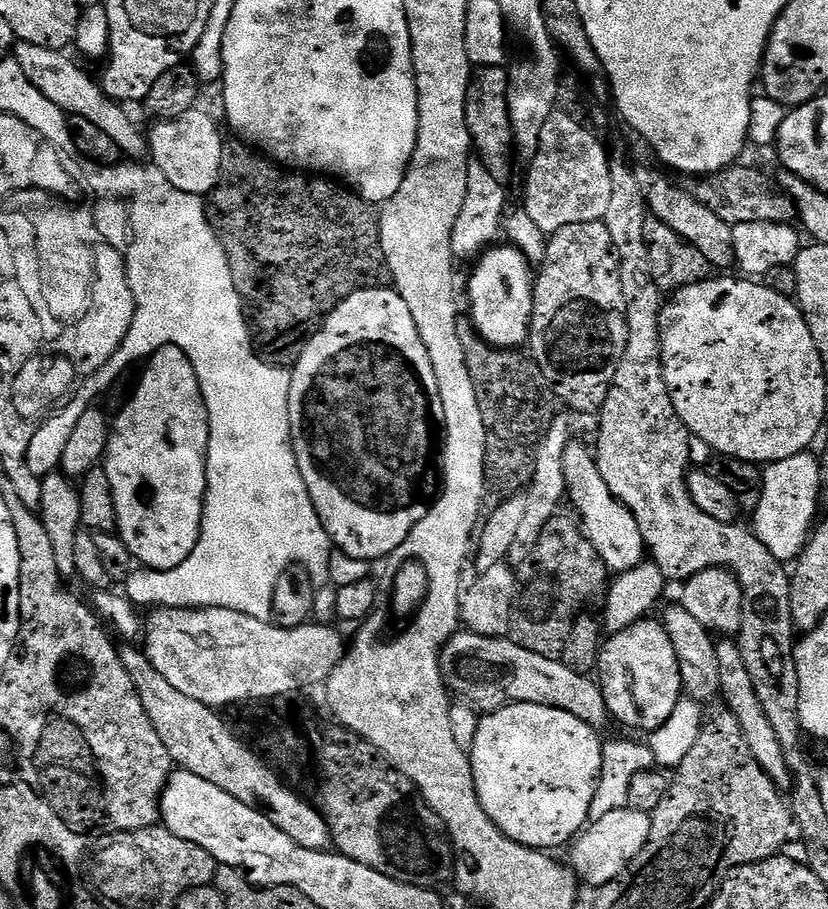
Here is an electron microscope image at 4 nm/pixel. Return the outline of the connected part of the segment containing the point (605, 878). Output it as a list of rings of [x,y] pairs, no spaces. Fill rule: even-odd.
[[[625,807],[613,810],[610,814],[603,815],[597,821],[591,822],[584,831],[576,837],[571,845],[572,860],[570,867],[581,881],[593,884],[593,889],[598,890],[603,884],[609,884],[646,846],[650,838],[652,817],[647,812],[639,812],[633,808]]]

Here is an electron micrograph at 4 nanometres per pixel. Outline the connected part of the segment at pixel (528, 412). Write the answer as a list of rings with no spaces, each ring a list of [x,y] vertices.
[[[458,319],[458,338],[466,350],[466,366],[474,382],[476,401],[484,419],[484,474],[492,480],[531,480],[536,452],[550,424],[558,415],[558,401],[551,384],[531,355],[511,348],[493,348],[476,332],[471,319]]]

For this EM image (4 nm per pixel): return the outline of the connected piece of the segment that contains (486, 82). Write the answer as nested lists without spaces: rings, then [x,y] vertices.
[[[503,67],[481,68],[469,79],[466,98],[466,126],[475,155],[503,185],[509,183],[514,161],[510,106],[508,105],[508,74]]]

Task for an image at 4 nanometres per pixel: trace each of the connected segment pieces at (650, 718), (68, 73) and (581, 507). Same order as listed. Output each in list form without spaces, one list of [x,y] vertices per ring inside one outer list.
[[[652,619],[639,620],[628,629],[609,635],[603,641],[598,665],[598,683],[604,691],[611,719],[628,728],[637,728],[643,734],[664,725],[684,692],[674,642],[670,642],[663,623]]]
[[[25,40],[19,41],[14,48],[16,65],[30,78],[30,82],[54,106],[58,106],[68,116],[81,116],[86,122],[94,122],[114,142],[118,142],[121,153],[129,161],[140,162],[149,155],[148,142],[145,133],[124,113],[125,105],[119,100],[112,100],[100,87],[97,79],[87,76],[74,61],[68,57],[67,51],[46,46],[34,46]]]
[[[571,442],[566,446],[565,486],[567,499],[569,501],[572,499],[573,506],[580,511],[579,523],[609,573],[619,574],[629,571],[645,561],[646,549],[642,530],[638,530],[634,514],[630,514],[626,505],[610,494],[606,482],[602,482],[602,474],[598,470],[593,449],[589,445],[587,448],[584,444]]]

